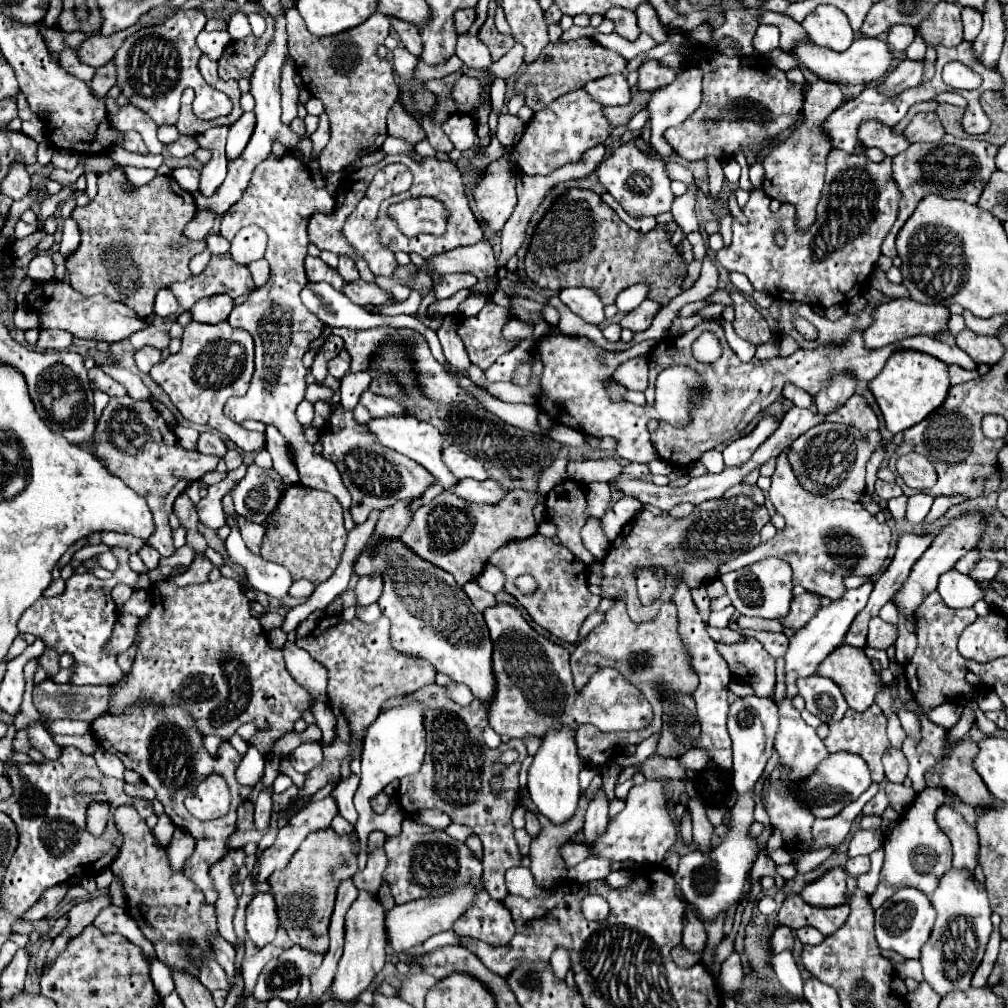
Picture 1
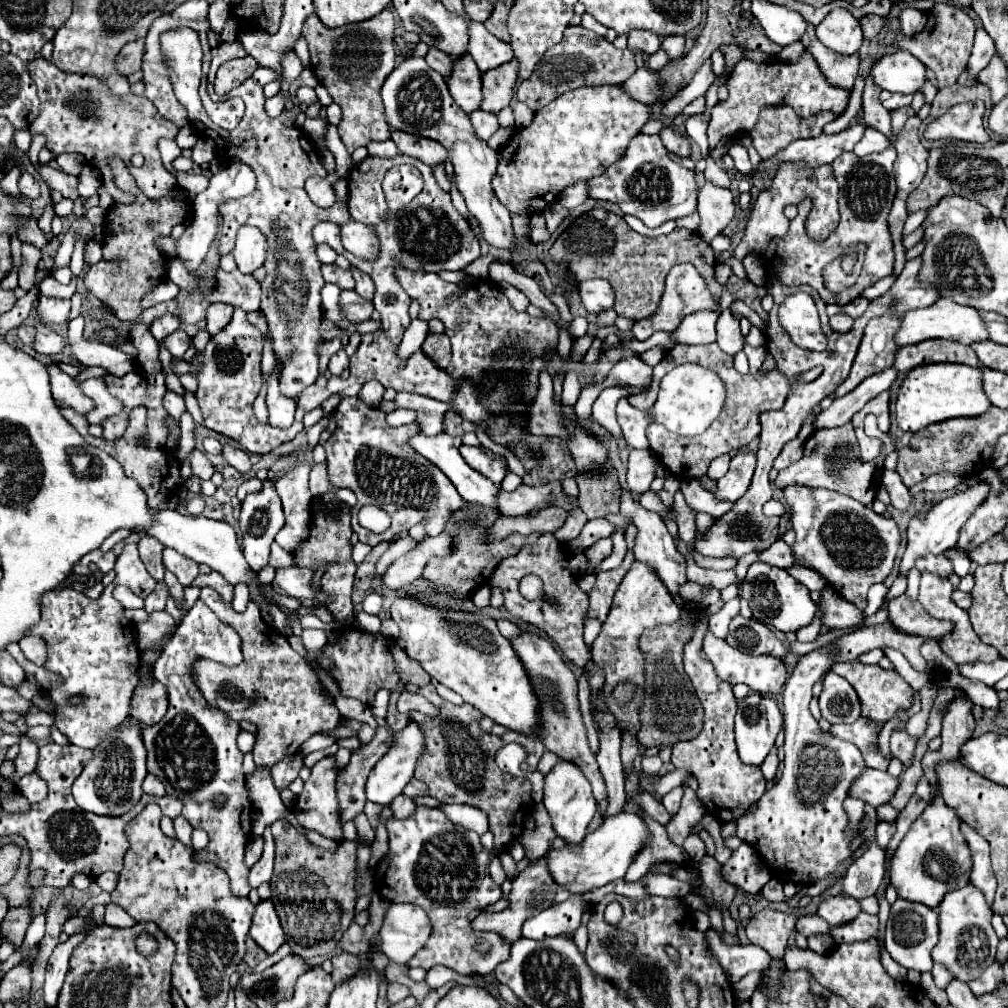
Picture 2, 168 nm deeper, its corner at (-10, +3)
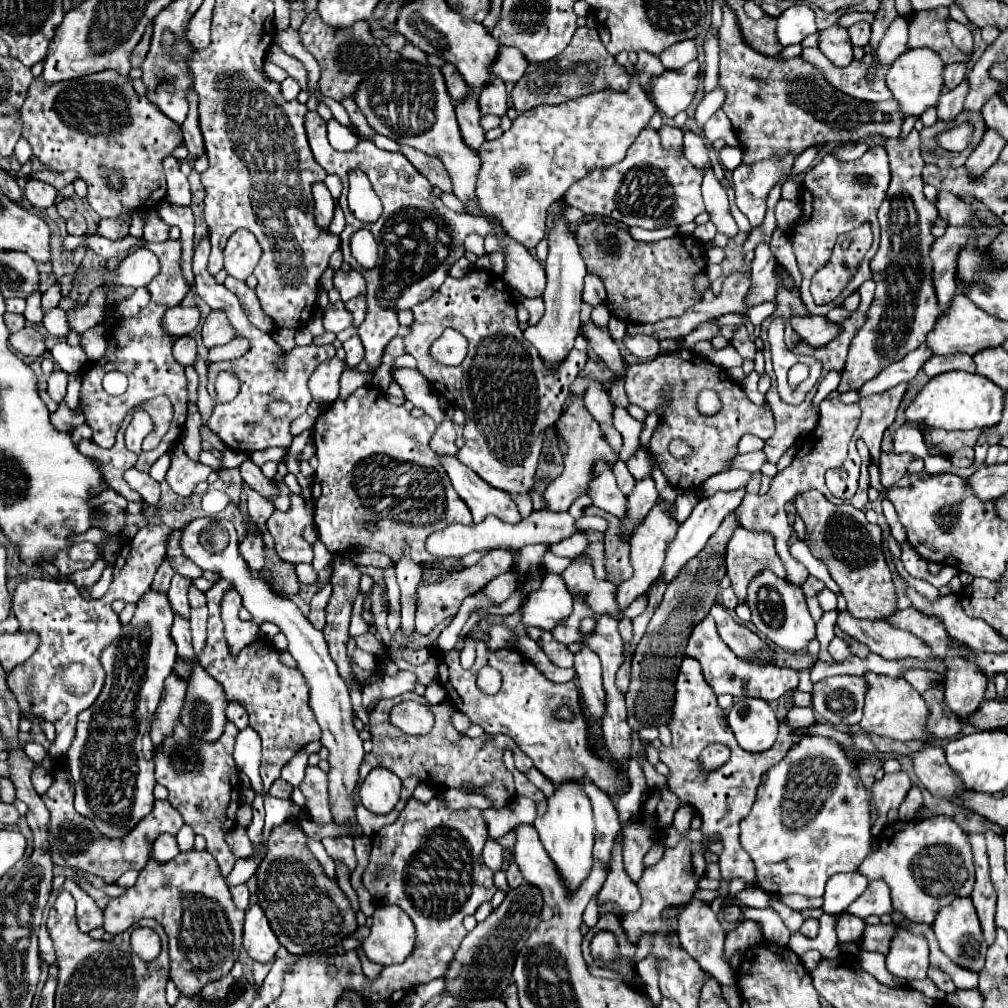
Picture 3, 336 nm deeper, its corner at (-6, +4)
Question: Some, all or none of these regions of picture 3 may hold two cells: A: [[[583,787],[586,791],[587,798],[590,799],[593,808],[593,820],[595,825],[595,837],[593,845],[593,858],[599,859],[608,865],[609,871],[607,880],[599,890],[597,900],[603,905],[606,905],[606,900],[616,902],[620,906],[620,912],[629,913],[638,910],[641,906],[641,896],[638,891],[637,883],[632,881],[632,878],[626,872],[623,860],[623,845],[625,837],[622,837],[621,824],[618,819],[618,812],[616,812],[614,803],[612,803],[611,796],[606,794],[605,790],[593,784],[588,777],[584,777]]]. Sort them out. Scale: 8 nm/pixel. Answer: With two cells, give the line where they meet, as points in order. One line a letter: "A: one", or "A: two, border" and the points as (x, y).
A: two, border (620, 832), (614, 838), (614, 843), (609, 853), (608, 865)

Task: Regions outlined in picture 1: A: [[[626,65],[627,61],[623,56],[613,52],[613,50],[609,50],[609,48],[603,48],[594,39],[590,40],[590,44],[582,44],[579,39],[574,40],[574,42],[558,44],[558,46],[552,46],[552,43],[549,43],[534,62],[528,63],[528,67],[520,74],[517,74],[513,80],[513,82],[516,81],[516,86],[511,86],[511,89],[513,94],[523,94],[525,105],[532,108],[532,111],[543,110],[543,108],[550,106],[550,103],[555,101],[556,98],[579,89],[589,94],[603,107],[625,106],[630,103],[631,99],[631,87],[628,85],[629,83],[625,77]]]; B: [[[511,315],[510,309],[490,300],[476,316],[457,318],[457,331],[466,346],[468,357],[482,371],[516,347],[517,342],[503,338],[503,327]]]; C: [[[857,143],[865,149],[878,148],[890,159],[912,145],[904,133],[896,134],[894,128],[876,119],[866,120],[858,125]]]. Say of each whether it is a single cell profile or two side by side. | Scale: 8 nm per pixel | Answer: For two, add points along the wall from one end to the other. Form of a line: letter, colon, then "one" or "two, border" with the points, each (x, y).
A: two, border (624, 74), (622, 72), (611, 73), (596, 79), (590, 79), (582, 88)
B: one
C: one

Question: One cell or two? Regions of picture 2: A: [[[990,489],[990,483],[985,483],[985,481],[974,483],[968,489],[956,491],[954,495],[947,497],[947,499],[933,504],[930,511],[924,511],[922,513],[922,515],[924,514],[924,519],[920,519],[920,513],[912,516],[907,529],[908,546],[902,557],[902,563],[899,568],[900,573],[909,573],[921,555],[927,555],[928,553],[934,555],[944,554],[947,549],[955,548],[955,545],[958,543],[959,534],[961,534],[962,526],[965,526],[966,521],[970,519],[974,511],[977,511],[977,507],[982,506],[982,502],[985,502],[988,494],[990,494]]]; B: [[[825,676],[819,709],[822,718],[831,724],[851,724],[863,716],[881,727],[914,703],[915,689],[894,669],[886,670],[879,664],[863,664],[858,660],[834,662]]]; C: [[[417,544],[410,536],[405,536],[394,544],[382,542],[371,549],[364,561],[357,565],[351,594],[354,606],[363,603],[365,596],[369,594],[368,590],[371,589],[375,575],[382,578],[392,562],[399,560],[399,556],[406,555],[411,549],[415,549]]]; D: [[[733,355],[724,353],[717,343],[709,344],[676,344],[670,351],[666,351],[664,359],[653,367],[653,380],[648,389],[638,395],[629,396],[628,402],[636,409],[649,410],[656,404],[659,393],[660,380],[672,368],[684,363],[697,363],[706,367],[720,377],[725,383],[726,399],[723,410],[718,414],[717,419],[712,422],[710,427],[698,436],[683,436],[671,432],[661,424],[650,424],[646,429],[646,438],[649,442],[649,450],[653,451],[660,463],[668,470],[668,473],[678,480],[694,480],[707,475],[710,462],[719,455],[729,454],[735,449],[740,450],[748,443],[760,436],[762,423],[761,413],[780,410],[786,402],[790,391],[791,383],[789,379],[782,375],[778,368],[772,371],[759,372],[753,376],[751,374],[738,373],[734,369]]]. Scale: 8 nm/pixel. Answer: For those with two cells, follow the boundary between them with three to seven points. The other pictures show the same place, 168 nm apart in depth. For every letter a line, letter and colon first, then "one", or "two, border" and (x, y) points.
A: one
B: two, border (830, 671), (843, 676), (853, 688), (859, 698), (861, 715)
C: two, border (391, 544), (377, 559), (374, 566), (375, 574)
D: one

